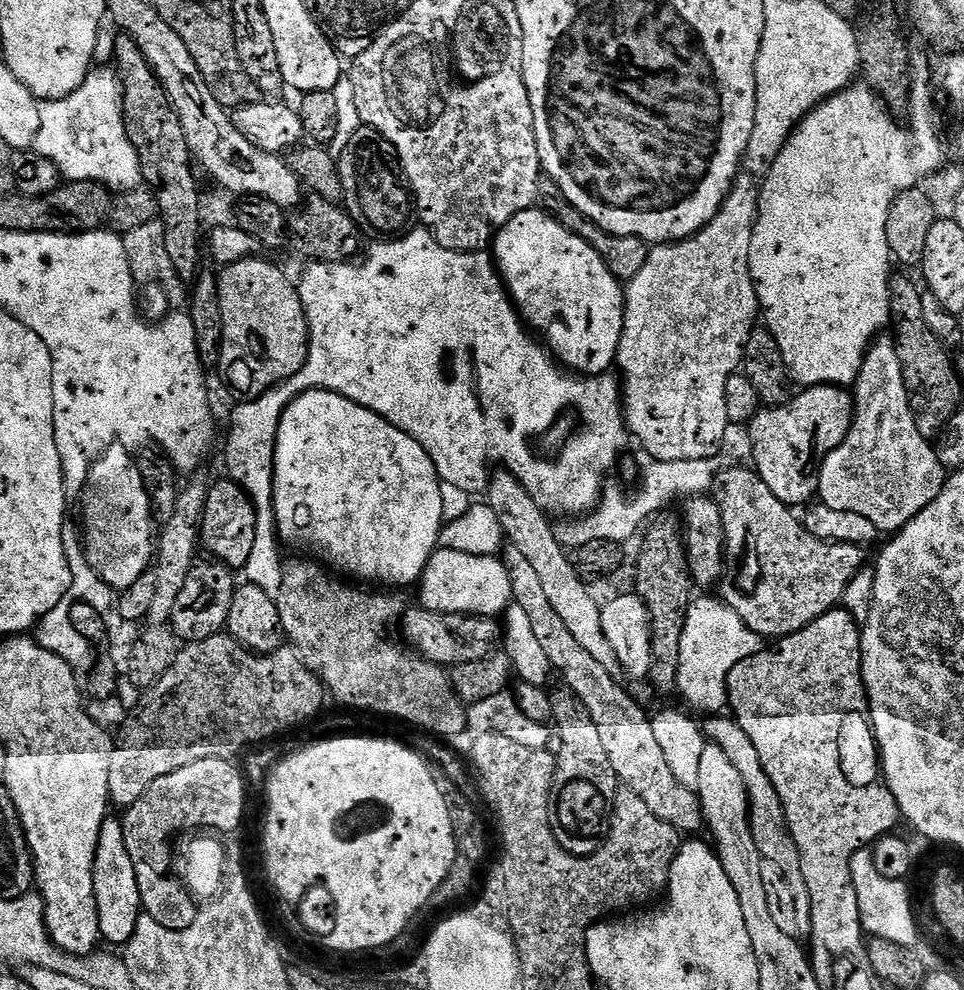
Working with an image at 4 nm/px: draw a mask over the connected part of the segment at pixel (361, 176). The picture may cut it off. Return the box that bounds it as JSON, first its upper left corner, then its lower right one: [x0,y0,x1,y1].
[335,148,410,238]

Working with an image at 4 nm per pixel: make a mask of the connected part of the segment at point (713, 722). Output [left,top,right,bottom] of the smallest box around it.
[704,714,801,880]

